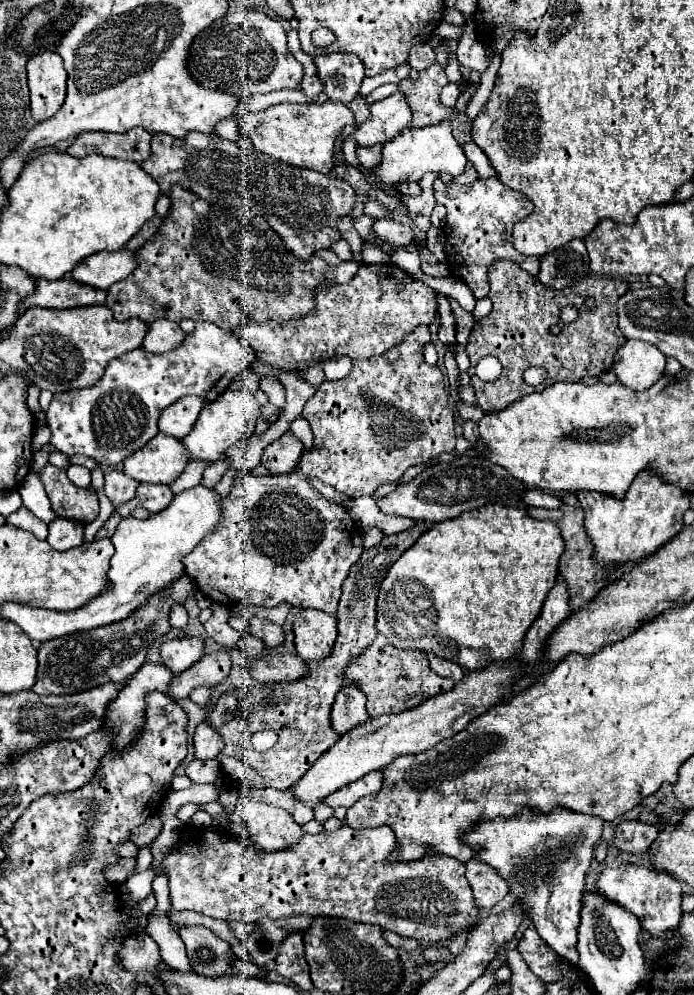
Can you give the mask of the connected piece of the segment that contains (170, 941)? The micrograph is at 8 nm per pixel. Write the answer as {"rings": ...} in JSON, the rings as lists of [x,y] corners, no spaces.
{"rings":[[[164,872],[156,874],[152,882],[152,890],[156,894],[156,908],[152,914],[148,914],[148,928],[146,932],[160,948],[160,958],[166,960],[172,968],[192,972],[192,966],[184,952],[184,942],[178,934],[178,928],[170,922],[168,912],[172,910],[170,898],[168,898],[168,876]]]}

